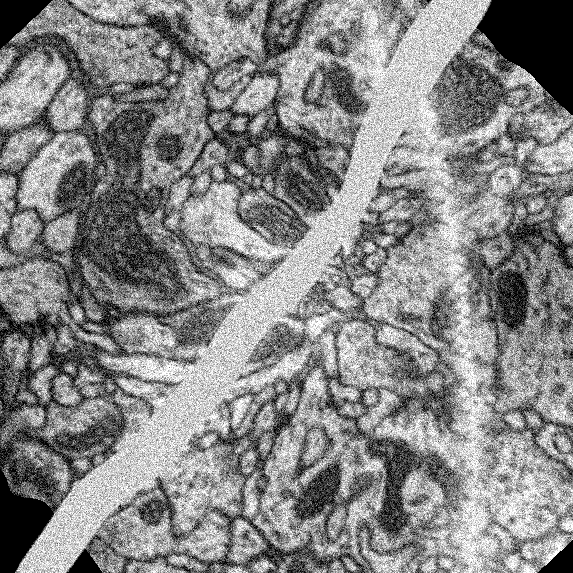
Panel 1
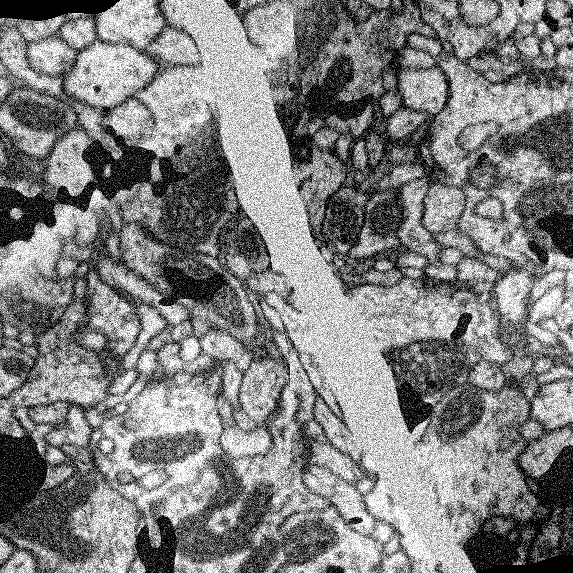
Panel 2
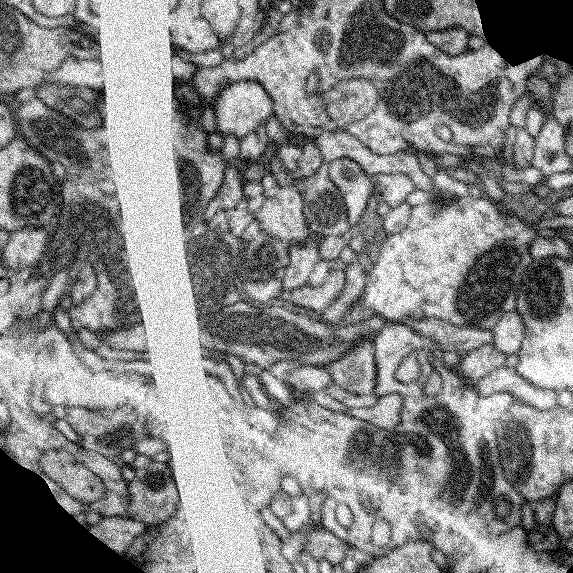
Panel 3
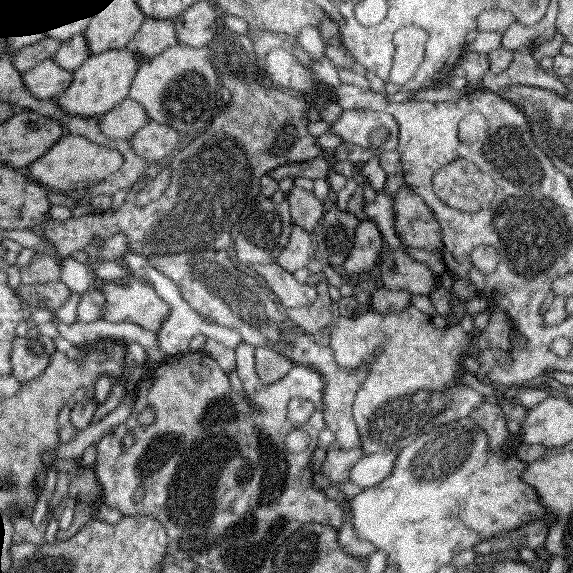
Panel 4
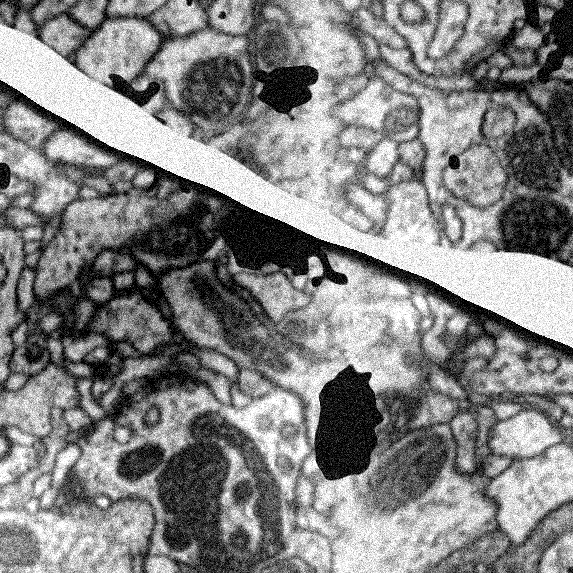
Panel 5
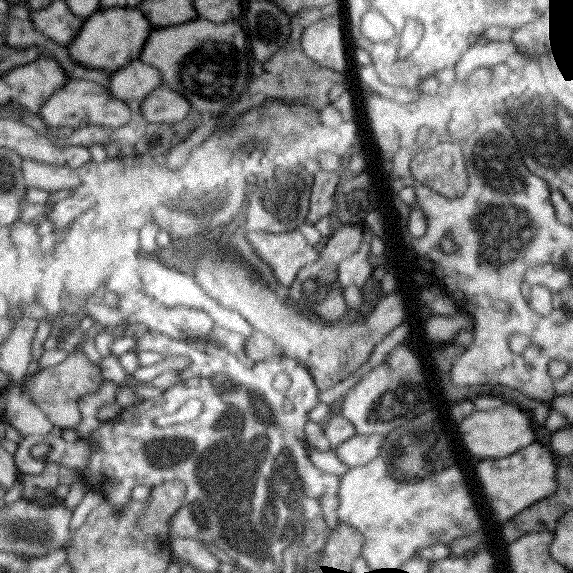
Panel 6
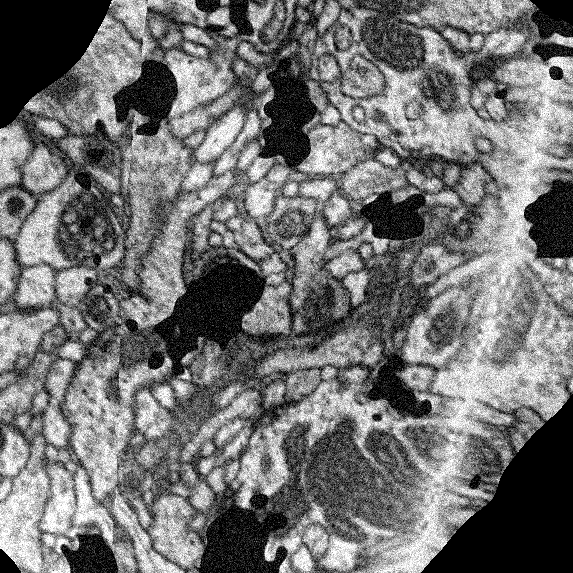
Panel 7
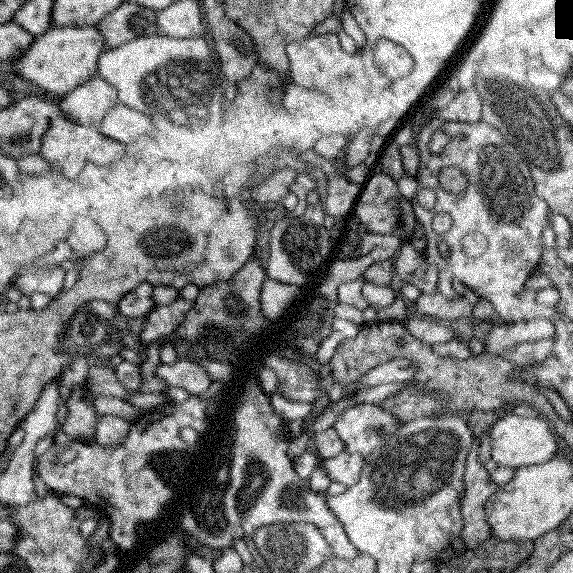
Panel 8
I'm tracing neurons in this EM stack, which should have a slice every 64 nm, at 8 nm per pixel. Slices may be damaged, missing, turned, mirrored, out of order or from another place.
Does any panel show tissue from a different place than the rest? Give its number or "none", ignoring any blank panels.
none

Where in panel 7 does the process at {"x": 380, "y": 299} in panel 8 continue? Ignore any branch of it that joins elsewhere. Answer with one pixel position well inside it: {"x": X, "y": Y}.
{"x": 350, "y": 229}

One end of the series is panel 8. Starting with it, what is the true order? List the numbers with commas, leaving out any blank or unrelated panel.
8, 7, 6, 5, 4, 3, 2, 1

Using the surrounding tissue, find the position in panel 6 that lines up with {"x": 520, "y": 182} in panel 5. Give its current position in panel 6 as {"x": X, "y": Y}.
{"x": 485, "y": 181}

